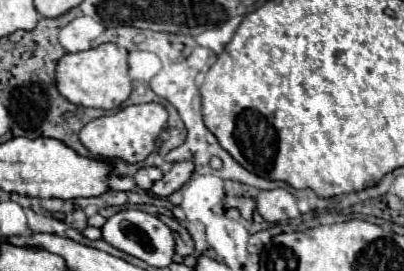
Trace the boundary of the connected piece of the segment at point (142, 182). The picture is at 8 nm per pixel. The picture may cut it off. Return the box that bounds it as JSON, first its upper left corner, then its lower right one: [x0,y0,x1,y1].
[134,167,162,191]

